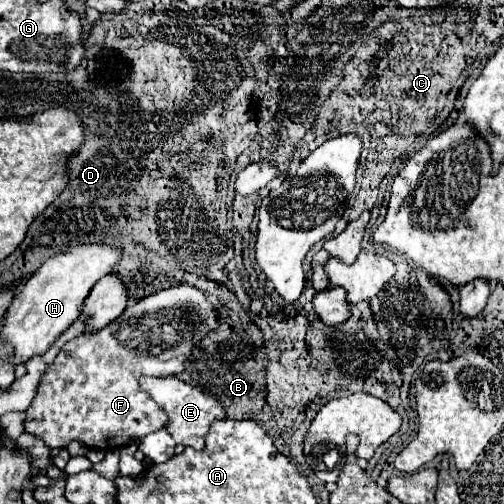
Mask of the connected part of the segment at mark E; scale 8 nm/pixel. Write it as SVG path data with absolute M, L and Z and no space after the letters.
M142 377L140 385L148 393L148 397L154 399L164 409L164 413L168 415L166 429L172 435L172 439L180 445L202 449L204 447L204 435L206 435L210 423L214 419L224 417L224 409L216 399L212 399L210 395L200 391L198 387L192 387L184 381L180 381L178 377Z

